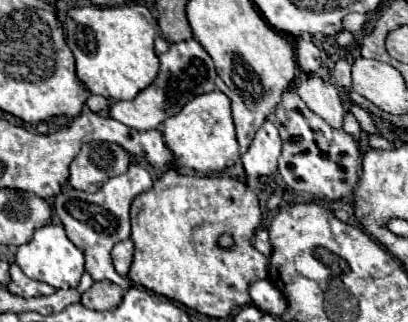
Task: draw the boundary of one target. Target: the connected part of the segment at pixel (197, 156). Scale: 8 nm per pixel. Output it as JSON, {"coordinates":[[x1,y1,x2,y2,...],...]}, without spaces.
{"coordinates":[[220,90,200,94,184,104,180,114,162,122,162,134,168,148,174,152,176,162,200,174,230,168,238,160,238,142,230,112,230,98]]}

